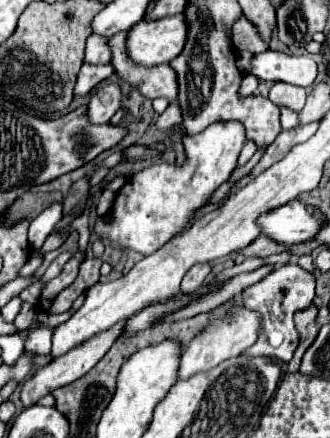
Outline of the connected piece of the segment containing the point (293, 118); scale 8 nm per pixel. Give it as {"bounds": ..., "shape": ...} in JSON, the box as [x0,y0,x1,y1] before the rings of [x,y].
{"bounds":[280,106,298,128],"shape":[[[280,106],[280,120],[282,128],[294,128],[298,124],[298,114],[286,106]]]}

